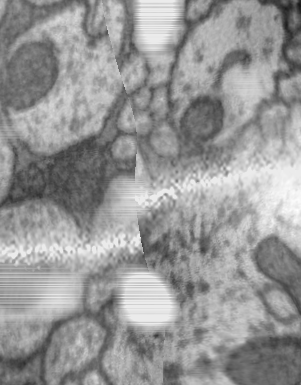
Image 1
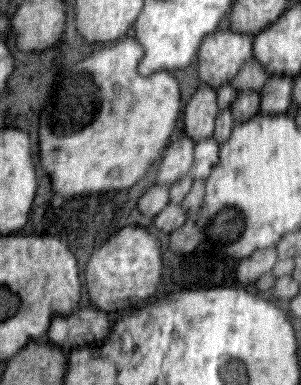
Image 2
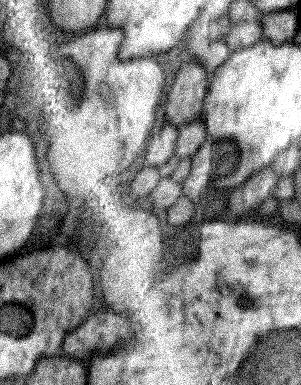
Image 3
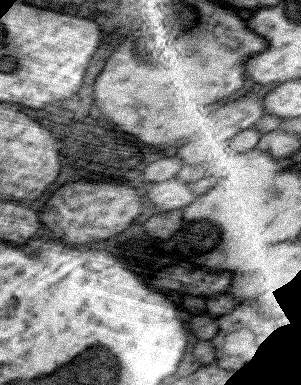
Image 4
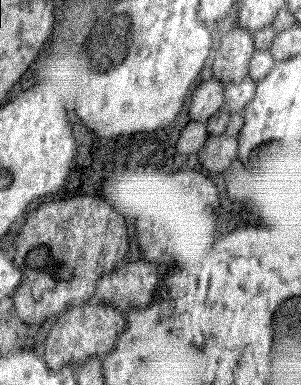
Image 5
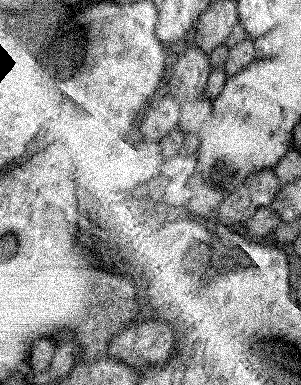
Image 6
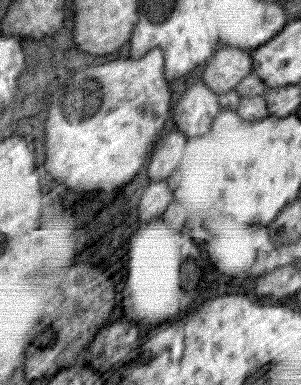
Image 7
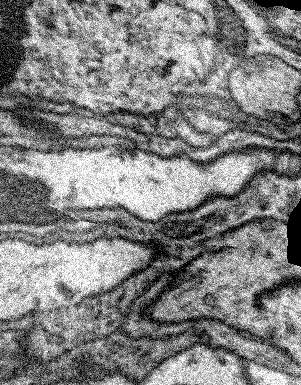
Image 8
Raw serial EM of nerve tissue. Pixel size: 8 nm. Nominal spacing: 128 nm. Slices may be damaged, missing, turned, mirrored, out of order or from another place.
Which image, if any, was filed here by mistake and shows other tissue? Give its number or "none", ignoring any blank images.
8

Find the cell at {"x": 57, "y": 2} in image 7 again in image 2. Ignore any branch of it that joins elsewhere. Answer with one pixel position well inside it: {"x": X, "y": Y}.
{"x": 40, "y": 23}

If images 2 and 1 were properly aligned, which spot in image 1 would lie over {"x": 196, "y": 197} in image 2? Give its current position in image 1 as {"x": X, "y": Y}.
{"x": 161, "y": 99}

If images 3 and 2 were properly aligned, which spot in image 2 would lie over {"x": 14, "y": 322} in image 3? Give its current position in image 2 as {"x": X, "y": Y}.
{"x": 1, "y": 303}

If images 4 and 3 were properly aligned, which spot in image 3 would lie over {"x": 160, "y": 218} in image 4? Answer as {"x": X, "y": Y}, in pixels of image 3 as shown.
{"x": 178, "y": 211}

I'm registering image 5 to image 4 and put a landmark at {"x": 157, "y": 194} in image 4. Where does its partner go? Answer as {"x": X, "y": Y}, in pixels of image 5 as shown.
{"x": 204, "y": 160}

